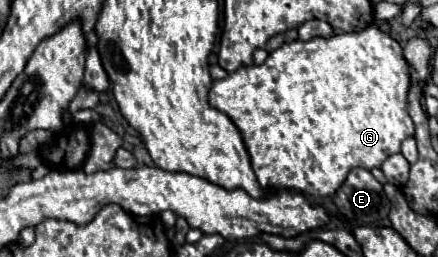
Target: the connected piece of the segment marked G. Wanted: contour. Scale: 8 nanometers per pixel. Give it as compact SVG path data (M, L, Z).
M375 24L369 25L365 29L353 33L335 33L331 37L313 37L309 41L291 41L281 45L277 51L269 53L267 61L263 65L249 65L249 67L241 67L235 73L231 73L229 77L215 81L209 93L209 103L215 105L219 111L223 111L225 115L231 117L231 121L237 125L237 129L243 135L245 147L249 151L251 157L251 165L253 171L257 175L257 181L261 183L263 189L271 187L275 191L279 189L297 189L305 195L311 197L327 197L333 195L341 183L345 181L347 173L355 167L363 167L363 169L373 169L373 167L381 167L381 163L389 157L401 151L401 141L407 137L413 137L413 121L411 115L407 111L407 95L409 95L409 87L411 87L411 65L407 63L407 59L403 57L403 47L389 37L388 33L381 32Z

